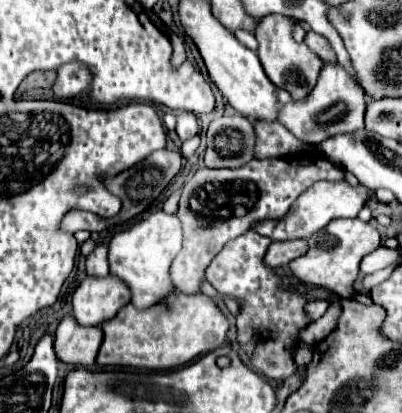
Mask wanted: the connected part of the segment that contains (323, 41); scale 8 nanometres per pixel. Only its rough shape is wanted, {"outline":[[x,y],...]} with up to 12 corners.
{"outline":[[309,31],[305,35],[307,47],[323,61],[337,59],[327,37]]}

